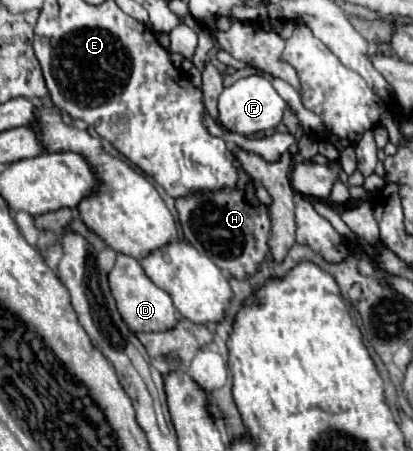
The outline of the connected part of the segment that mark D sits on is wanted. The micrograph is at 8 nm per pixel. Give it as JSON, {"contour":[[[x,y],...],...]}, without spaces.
{"contour":[[[118,254],[116,264],[108,274],[108,284],[110,284],[110,292],[116,300],[118,312],[122,316],[122,320],[130,326],[132,332],[160,332],[160,330],[168,330],[176,324],[176,310],[172,306],[168,292],[164,292],[162,288],[158,288],[156,284],[152,284],[148,280],[148,276],[144,274],[144,270],[140,268],[136,258]]]}

